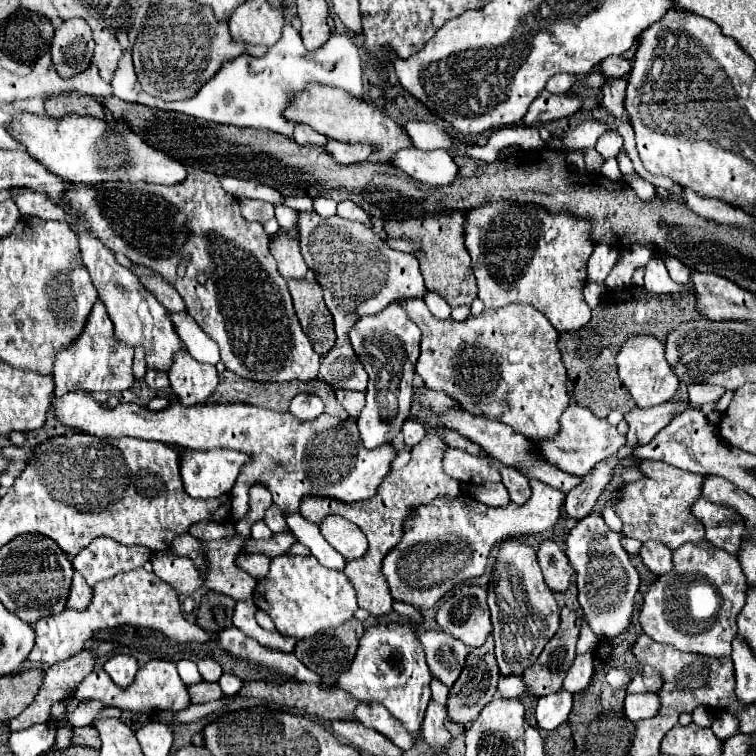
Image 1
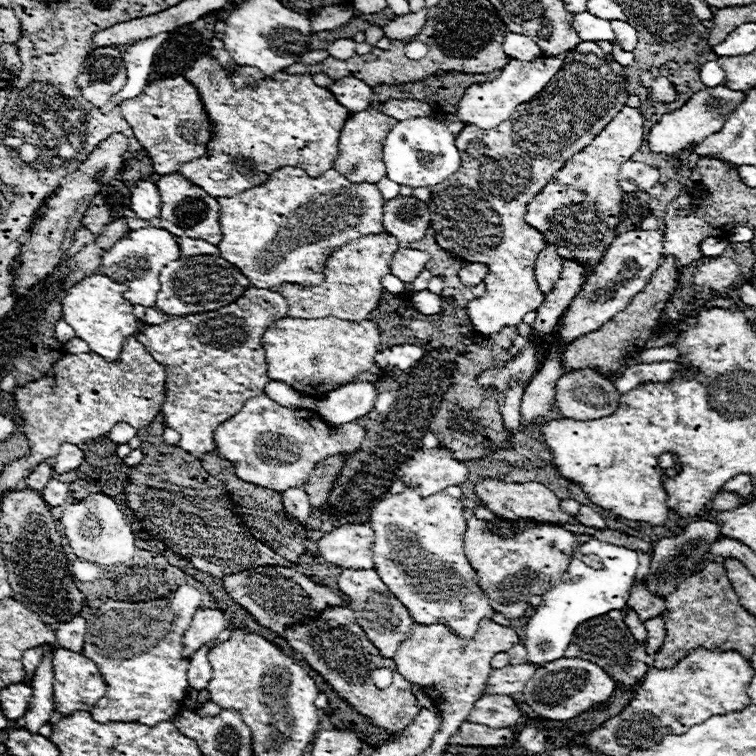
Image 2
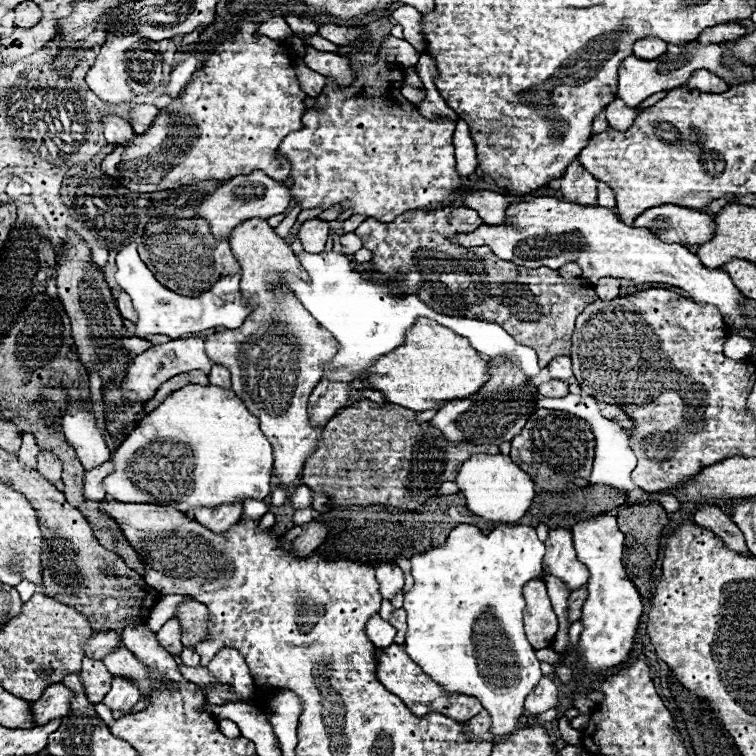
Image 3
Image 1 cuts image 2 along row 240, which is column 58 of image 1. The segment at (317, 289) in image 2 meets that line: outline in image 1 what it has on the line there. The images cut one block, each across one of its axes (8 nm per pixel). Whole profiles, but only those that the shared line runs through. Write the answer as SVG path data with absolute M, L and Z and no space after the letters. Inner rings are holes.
M100 298L94 302L92 306L92 314L88 316L88 322L80 334L80 338L76 338L76 342L72 342L72 346L66 346L64 350L60 350L60 354L56 354L56 366L54 366L54 380L56 380L56 390L54 394L60 398L68 392L76 392L76 390L84 390L84 392L122 392L132 388L134 384L134 374L132 374L132 358L134 358L134 350L132 346L124 346L124 342L116 342L114 330L112 330L112 320L108 318L108 312L104 310L104 302L100 302Z

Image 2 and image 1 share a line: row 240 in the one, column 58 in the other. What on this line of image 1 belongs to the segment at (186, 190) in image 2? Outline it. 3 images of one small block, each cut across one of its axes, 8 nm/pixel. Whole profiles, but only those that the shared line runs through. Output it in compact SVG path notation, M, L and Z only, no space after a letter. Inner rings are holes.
M20 190L20 192L22 194L14 196L14 202L16 202L20 214L36 216L42 220L62 220L68 224L74 222L68 214L64 214L64 210L60 210L60 206L54 206L46 194L38 194L32 190Z

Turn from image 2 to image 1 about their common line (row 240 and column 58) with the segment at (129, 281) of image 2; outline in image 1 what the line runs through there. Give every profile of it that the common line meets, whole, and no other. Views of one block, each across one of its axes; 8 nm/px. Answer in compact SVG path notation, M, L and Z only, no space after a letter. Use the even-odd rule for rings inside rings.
M18 114L8 122L8 130L18 142L24 144L26 152L44 164L52 174L60 176L64 182L78 186L96 186L102 182L148 182L148 184L180 184L188 172L172 156L156 150L152 144L144 142L140 134L134 134L124 120L100 120L78 114L64 114L62 118Z

